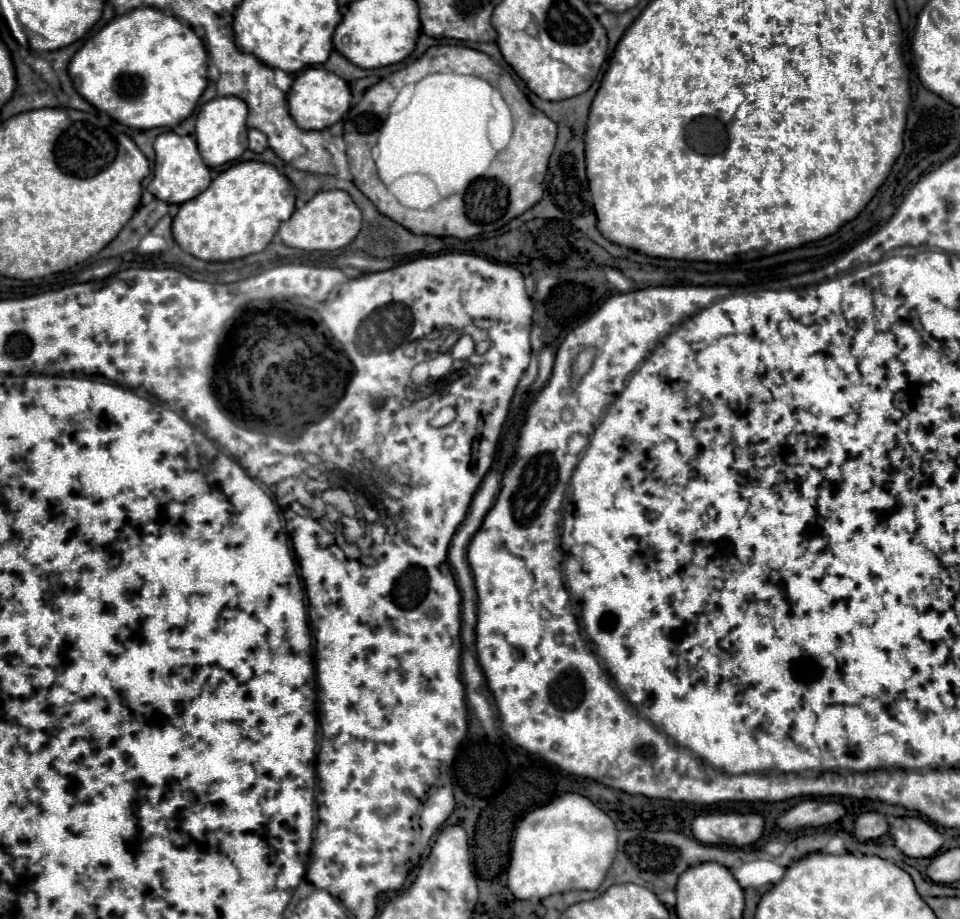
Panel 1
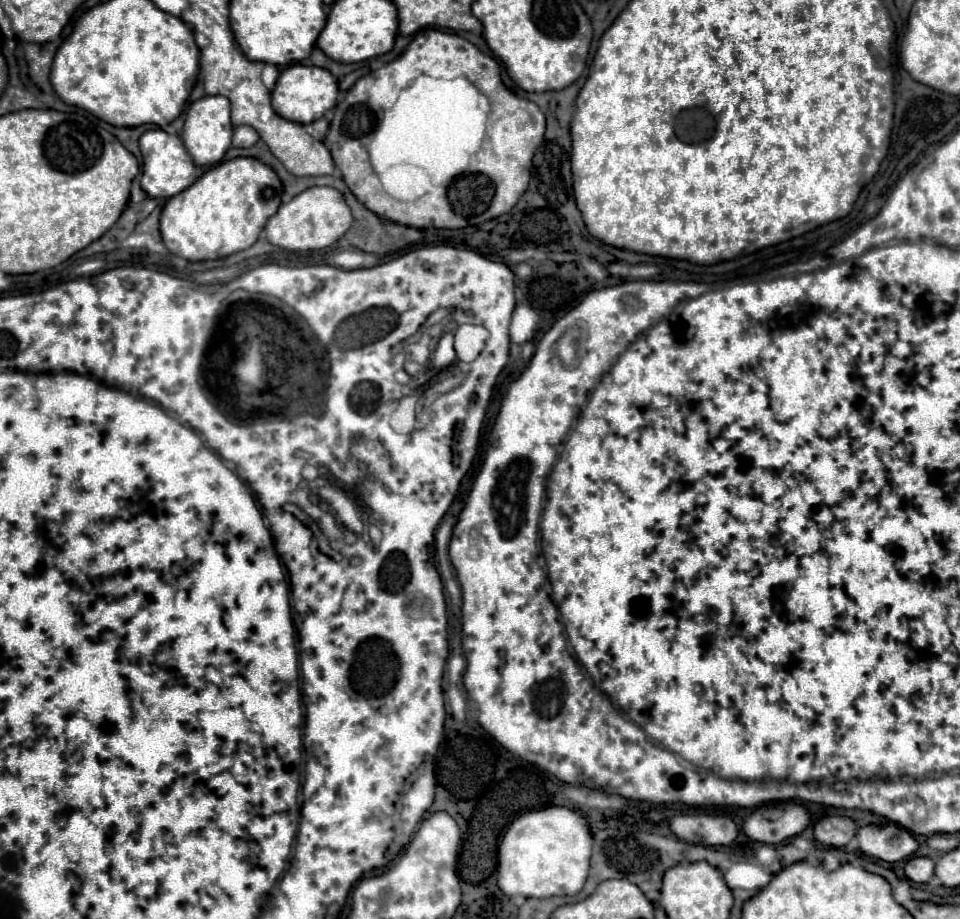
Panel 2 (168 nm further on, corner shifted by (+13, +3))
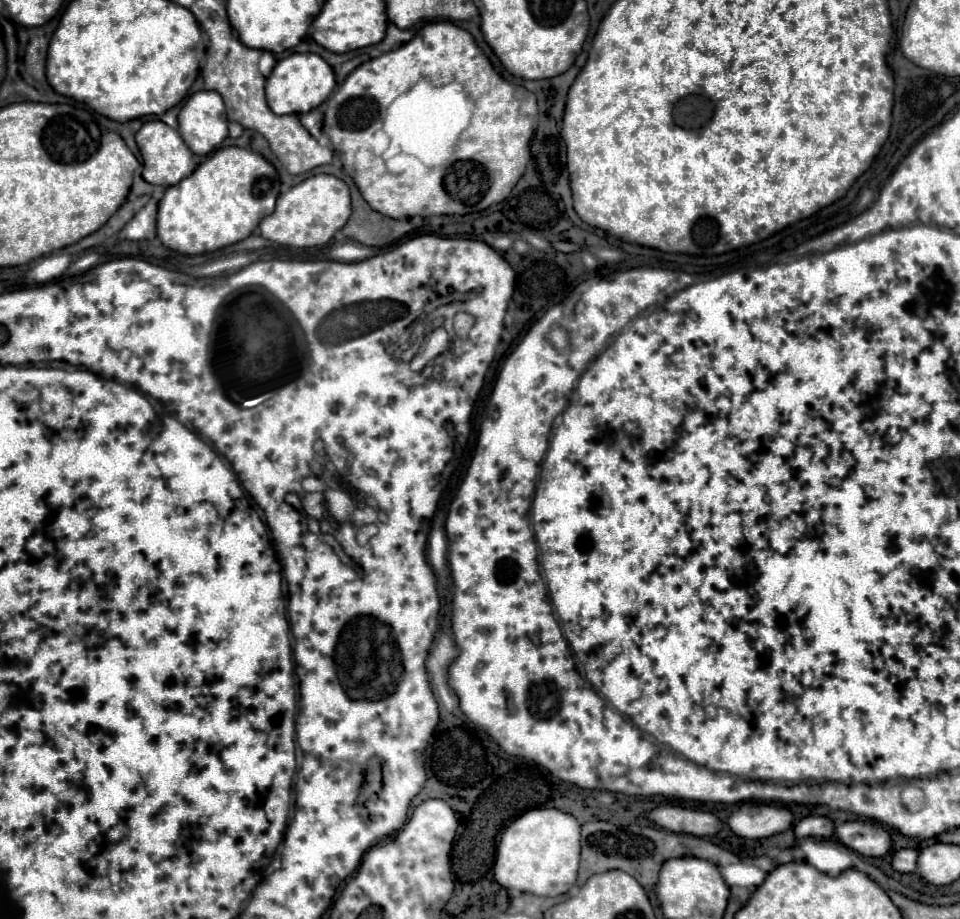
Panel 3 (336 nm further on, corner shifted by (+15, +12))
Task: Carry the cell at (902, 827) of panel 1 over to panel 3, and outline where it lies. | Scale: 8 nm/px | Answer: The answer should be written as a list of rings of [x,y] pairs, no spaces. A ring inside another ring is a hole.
[[[847,821],[835,829],[839,841],[867,857],[881,857],[891,849],[891,837],[885,829],[871,821]]]

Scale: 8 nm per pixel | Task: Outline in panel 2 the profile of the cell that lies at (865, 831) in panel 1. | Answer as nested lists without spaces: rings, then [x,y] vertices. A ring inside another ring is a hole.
[[[827,816],[815,824],[815,840],[825,846],[843,848],[855,836],[857,824],[847,816]]]

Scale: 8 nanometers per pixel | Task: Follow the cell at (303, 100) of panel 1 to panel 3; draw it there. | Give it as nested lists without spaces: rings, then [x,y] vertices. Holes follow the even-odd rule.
[[[293,53],[273,67],[271,75],[267,77],[267,103],[269,109],[277,115],[287,113],[309,113],[311,109],[319,107],[335,89],[335,73],[333,69],[315,53]]]

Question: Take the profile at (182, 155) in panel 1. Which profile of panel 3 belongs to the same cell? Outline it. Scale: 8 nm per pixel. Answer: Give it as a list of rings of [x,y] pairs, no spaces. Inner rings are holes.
[[[147,121],[135,135],[141,157],[143,157],[143,179],[153,185],[175,185],[195,171],[195,161],[191,149],[181,139],[179,131],[165,125],[163,121]]]

